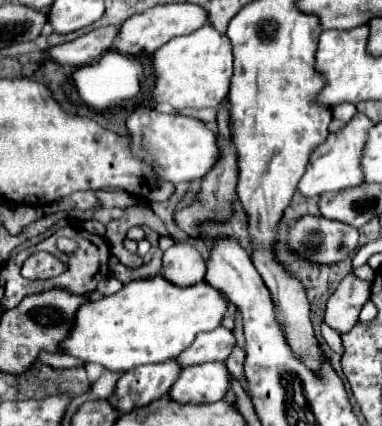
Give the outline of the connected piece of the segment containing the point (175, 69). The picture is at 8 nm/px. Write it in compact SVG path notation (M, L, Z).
M202 27L190 35L174 37L152 53L152 71L156 85L152 89L154 103L168 103L176 111L194 107L218 107L228 95L232 77L232 47L226 35L220 35L214 27Z

